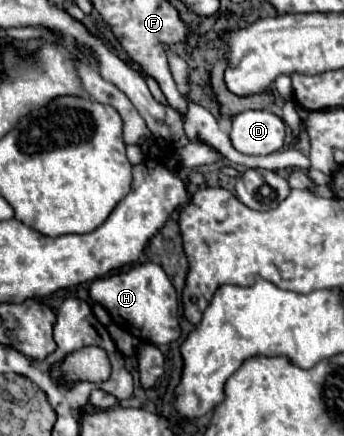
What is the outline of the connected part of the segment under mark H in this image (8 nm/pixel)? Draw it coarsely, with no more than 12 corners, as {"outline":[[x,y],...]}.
{"outline":[[157,263],[91,283],[89,295],[137,339],[179,337],[177,293]]}

